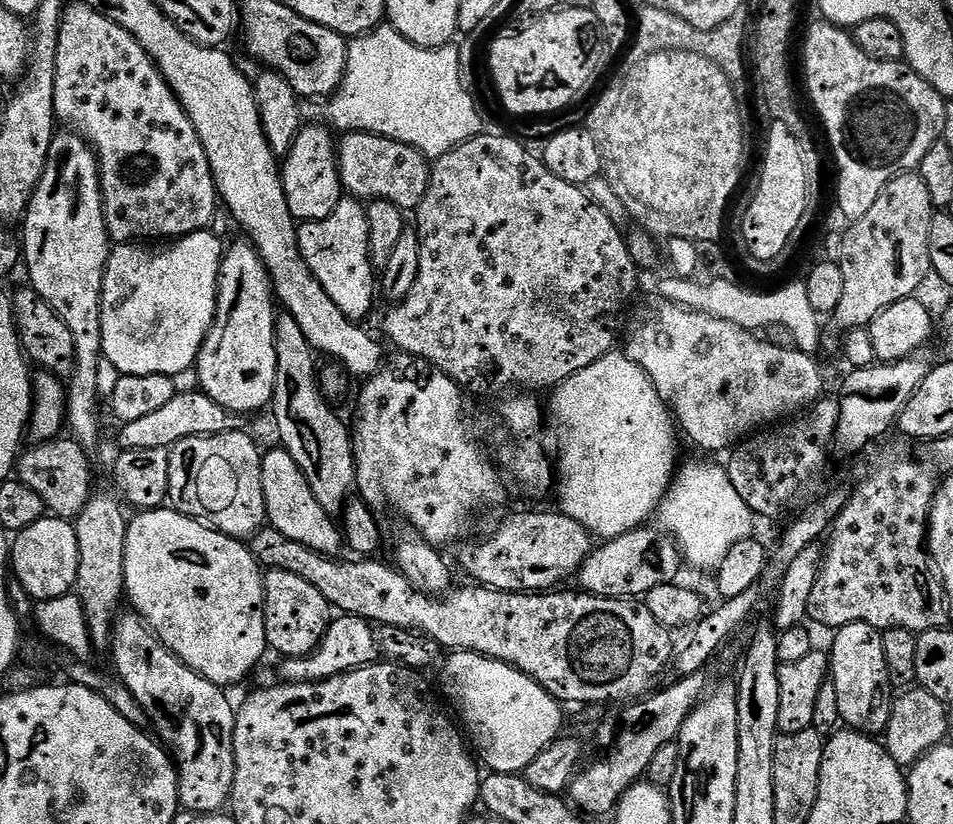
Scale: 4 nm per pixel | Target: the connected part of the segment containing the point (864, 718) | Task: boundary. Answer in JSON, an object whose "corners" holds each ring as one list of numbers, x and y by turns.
{"corners":[[867,619,852,620,837,629,840,640,831,640,836,644,836,657,830,660,830,684,836,691,836,708,845,720,845,725,856,730,868,730,868,727,881,727,882,716,876,713,876,708,884,704,884,691,888,688,889,653,884,652,886,636,879,632,874,623]]}

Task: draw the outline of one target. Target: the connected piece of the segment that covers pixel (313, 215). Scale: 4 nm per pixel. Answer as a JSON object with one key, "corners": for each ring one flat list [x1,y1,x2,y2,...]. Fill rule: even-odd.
{"corners":[[312,122,292,142,292,150,281,165,281,176,288,208,296,222,326,219,344,196,339,176,337,147,333,131,325,124]]}

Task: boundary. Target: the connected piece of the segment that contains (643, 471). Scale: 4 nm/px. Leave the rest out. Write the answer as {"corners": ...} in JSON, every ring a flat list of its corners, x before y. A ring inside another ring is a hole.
{"corners":[[613,350,607,359,600,361,596,367,588,367,587,371,576,379,570,379,569,384,565,384,561,388,559,396,564,398,564,436,552,436,552,449,556,452,556,456,560,456,560,493,561,502,568,504,571,513,575,516,584,516,584,520,588,520,588,524,593,527,604,528,604,534,612,532,615,538,618,535,635,531,638,525,643,525,647,516,647,511,654,506,654,502,658,500,658,496,672,485,672,471,676,468,676,430,678,432,678,424,674,419,674,413,671,408,665,404,664,400,658,394,658,390,654,386,654,382,646,374,646,370,631,355,623,356,620,350]]}

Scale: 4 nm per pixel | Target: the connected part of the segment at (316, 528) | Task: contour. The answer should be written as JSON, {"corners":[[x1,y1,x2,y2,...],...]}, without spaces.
{"corners":[[276,446,273,452,263,453,258,477,265,496,265,506,268,508,267,519,273,529,299,544,310,540,316,548,324,550,332,550,332,544,344,542,339,527,334,526,333,517,325,519,324,512,320,512,318,498,312,493,309,477,283,447]]}

